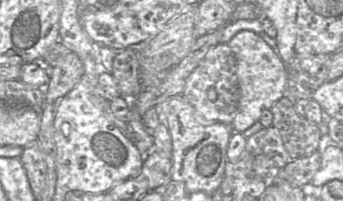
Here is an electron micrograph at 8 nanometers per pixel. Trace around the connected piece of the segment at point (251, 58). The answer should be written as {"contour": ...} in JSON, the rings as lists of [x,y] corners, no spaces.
{"contour":[[[241,30],[227,43],[231,48],[237,65],[240,98],[236,115],[231,124],[236,133],[242,133],[254,123],[259,122],[264,110],[284,96],[287,83],[287,66],[258,34],[251,30]]]}

